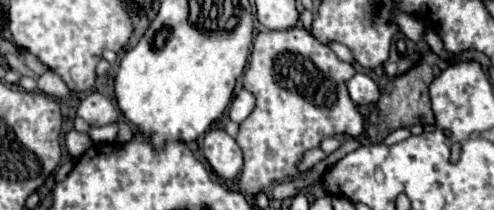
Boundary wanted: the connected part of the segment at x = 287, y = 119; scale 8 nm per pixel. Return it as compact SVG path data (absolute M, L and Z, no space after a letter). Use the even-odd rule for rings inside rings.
M290 28L280 32L260 32L254 40L254 48L250 54L250 64L244 74L244 88L254 94L256 106L250 116L240 124L240 132L236 136L238 146L244 152L244 170L240 178L242 190L248 194L258 194L274 182L282 182L286 178L298 176L298 164L304 158L304 152L318 148L324 138L334 134L350 134L360 136L364 130L364 118L356 110L354 102L348 96L346 82L356 74L352 64L346 64L336 58L328 44L318 42L306 28Z

